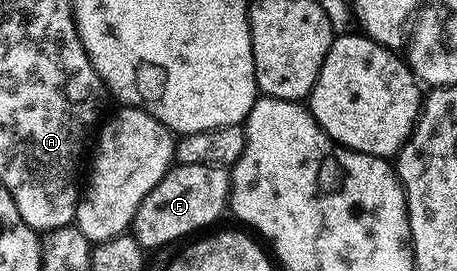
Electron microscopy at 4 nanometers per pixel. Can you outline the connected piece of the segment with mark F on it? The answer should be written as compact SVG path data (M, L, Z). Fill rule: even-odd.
M177 164L143 198L133 215L131 234L145 250L169 244L196 228L215 223L221 211L226 211L228 198L229 174L224 167Z

